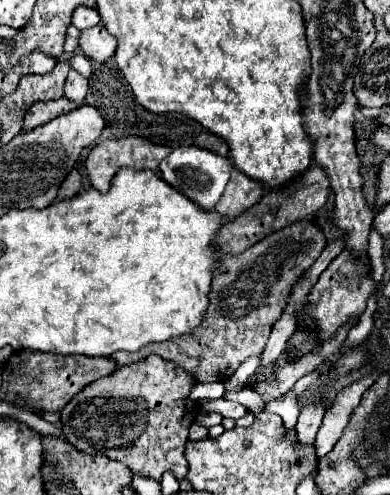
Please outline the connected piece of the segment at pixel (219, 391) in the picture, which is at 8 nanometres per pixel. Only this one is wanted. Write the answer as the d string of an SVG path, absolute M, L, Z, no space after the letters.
M197 382L193 392L189 394L191 400L199 400L199 398L207 398L207 400L213 400L213 398L221 398L225 392L225 386L221 382L213 382L213 384L201 384Z

